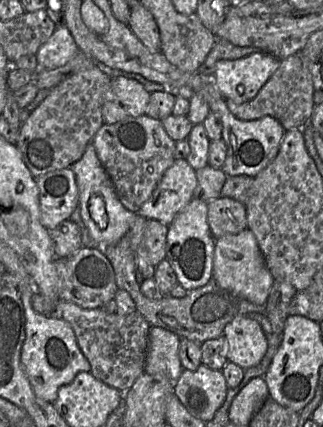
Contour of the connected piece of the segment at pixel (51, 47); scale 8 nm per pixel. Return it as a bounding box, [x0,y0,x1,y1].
[37,24,80,69]

